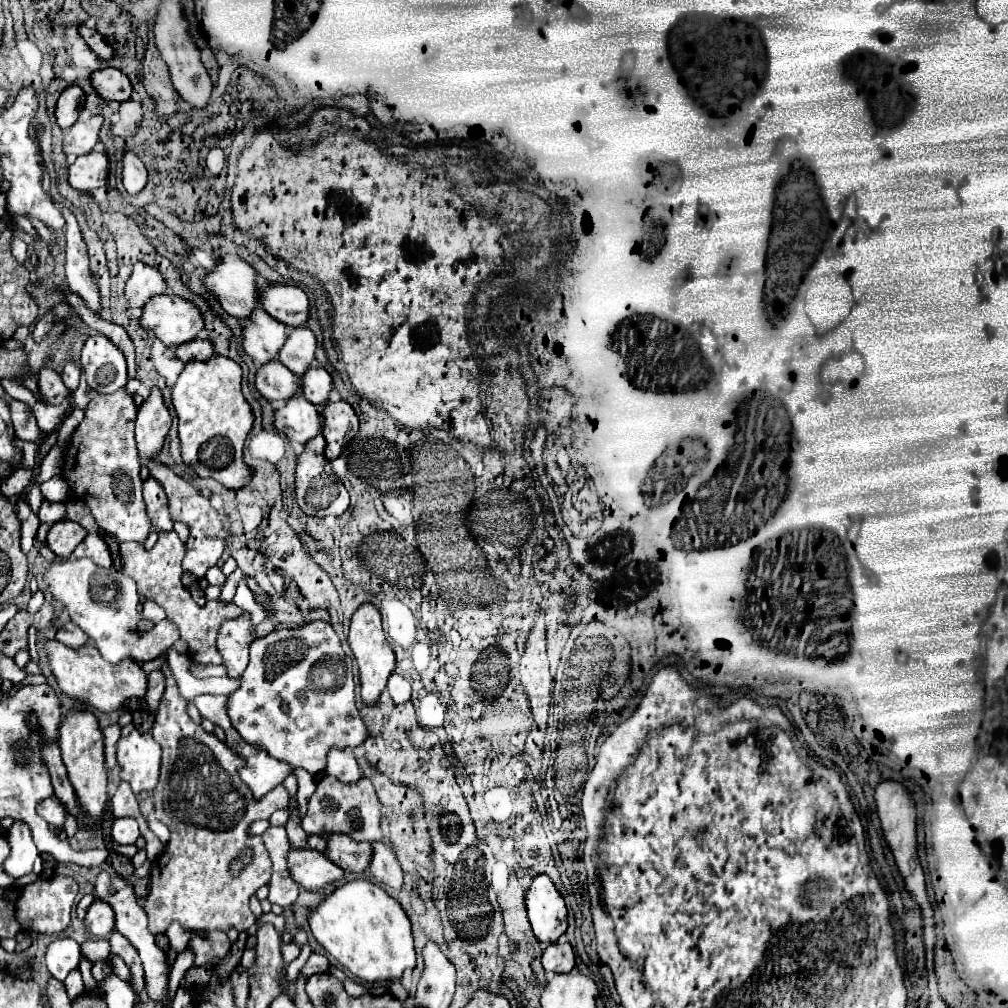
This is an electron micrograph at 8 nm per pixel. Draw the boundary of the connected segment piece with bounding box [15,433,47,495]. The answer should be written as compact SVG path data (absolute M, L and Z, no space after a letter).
M47 433L41 435L39 441L21 441L15 437L15 447L21 451L21 463L17 465L17 469L31 469L33 471L33 479L31 483L25 487L25 495L31 491L31 487L35 485L35 477L39 475L39 461L37 461L37 453L45 441Z

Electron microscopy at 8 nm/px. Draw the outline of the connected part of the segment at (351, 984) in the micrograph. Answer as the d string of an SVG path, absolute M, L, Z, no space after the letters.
M331 967L329 969L329 973L331 975L335 975L341 983L343 983L343 987L345 987L345 991L349 993L349 995L353 995L353 997L359 997L359 995L363 995L367 989L363 987L363 983L359 983L357 979L351 979L351 977L347 977L341 969L337 969L337 967Z

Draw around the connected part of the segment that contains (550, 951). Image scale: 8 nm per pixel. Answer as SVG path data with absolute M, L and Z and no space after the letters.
M551 943L541 955L541 963L547 973L569 973L575 967L573 947L569 943Z

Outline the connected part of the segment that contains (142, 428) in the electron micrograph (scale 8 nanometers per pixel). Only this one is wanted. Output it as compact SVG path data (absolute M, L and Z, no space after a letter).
M153 389L149 399L141 405L135 425L135 441L141 459L157 459L171 427L171 415L163 405L159 389Z

